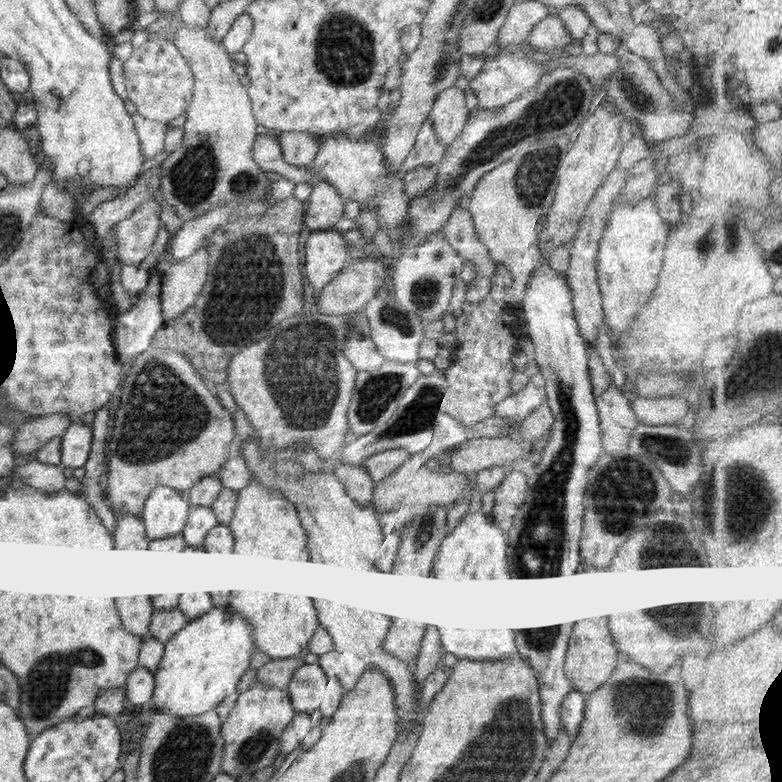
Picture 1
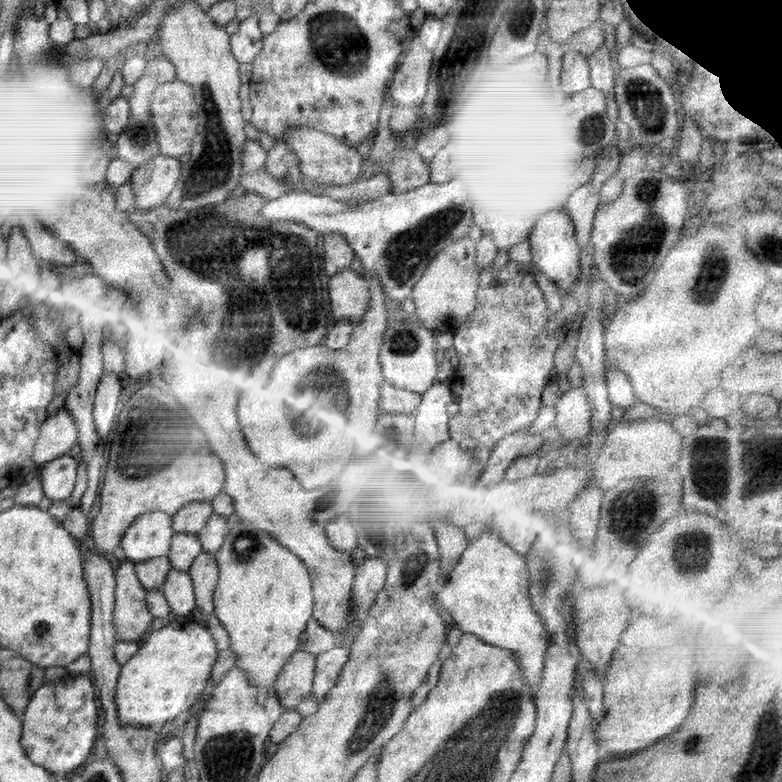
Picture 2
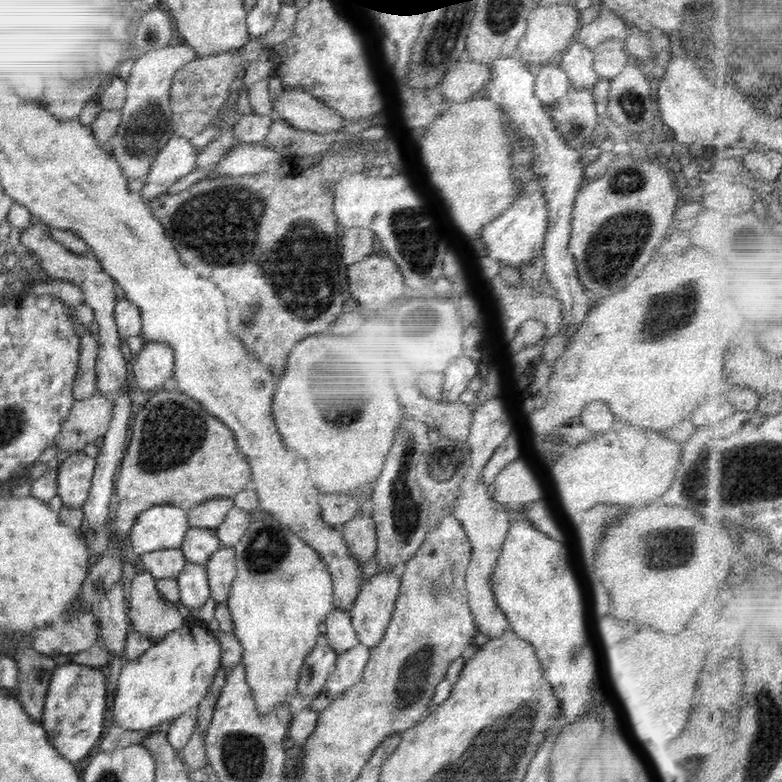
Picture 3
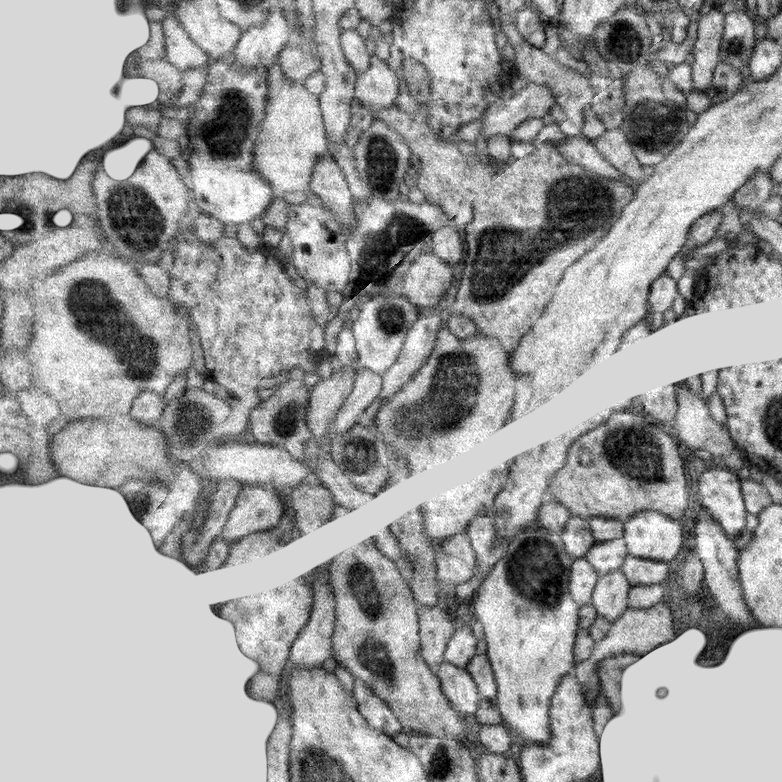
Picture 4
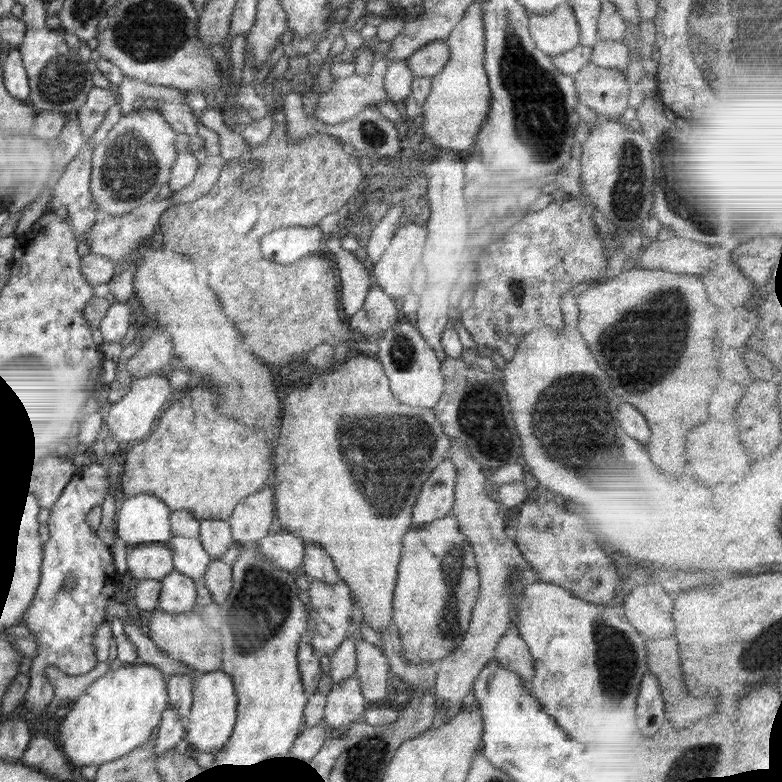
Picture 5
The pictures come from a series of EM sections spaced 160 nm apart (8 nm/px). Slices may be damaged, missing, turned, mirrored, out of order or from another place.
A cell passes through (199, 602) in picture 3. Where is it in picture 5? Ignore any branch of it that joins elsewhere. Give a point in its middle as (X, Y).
(177, 594)

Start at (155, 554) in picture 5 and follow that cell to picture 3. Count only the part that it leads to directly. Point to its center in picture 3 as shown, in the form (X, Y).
(160, 565)

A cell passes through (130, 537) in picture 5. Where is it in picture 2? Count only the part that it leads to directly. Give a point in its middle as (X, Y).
(148, 537)

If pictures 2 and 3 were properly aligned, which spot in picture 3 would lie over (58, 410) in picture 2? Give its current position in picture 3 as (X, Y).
(71, 407)

